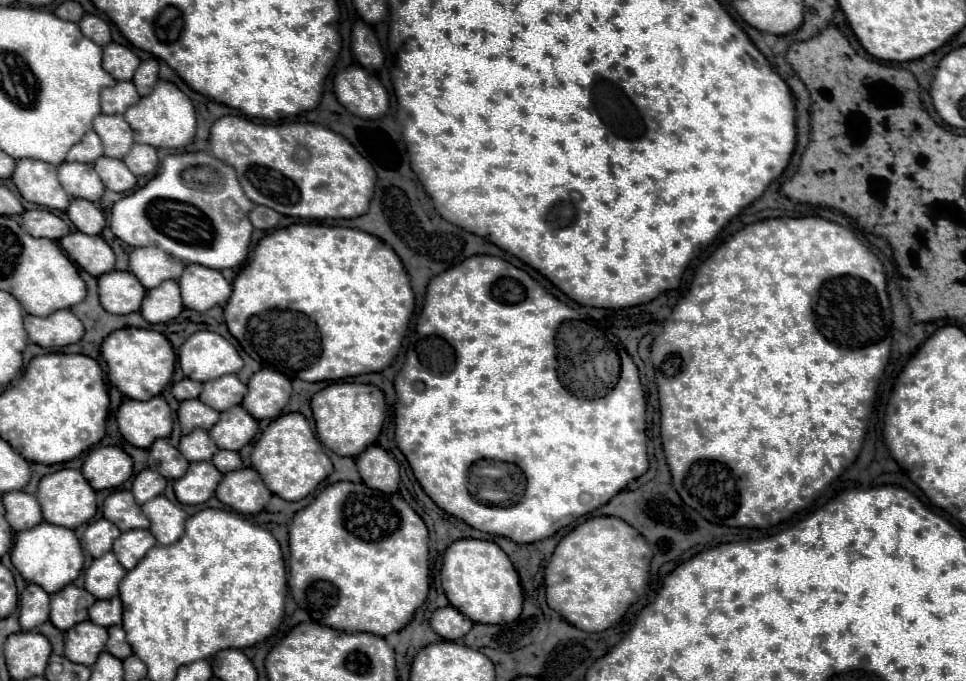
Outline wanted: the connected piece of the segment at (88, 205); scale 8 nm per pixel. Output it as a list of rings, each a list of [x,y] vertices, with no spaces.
[[[74,199],[66,213],[78,231],[84,231],[86,235],[100,235],[106,225],[104,213],[88,199]]]

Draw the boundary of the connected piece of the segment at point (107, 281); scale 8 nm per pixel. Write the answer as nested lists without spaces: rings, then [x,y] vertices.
[[[108,271],[98,277],[98,287],[102,307],[116,315],[138,311],[146,295],[144,285],[130,271]]]

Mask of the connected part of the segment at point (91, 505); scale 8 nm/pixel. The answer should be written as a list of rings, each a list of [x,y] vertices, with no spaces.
[[[60,469],[56,473],[44,475],[38,483],[36,497],[42,507],[44,521],[56,523],[60,527],[76,529],[82,523],[88,523],[96,515],[96,493],[92,491],[90,483],[84,479],[84,475],[76,469]]]

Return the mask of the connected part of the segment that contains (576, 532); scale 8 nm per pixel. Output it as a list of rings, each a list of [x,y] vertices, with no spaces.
[[[592,517],[574,527],[556,545],[544,577],[548,605],[582,631],[604,631],[612,627],[642,593],[650,561],[652,549],[634,527],[618,517]]]

